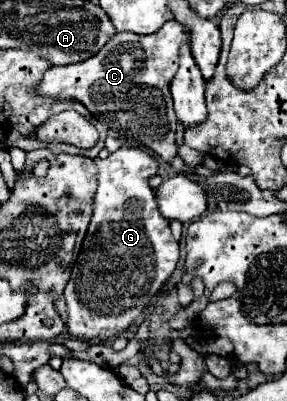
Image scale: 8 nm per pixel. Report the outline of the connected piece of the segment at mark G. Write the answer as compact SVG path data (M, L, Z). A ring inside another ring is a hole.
M119 148L105 160L93 158L97 166L97 192L93 198L93 214L89 222L83 248L73 266L71 280L63 292L67 302L67 332L83 340L109 340L117 338L143 314L151 298L161 290L173 274L179 260L179 244L171 236L169 222L159 214L155 196L147 178L157 174L157 160L139 148Z

